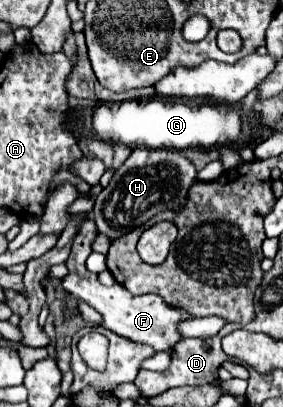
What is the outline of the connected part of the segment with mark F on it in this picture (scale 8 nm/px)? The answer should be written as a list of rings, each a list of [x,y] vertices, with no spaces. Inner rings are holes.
[[[91,218],[85,220],[81,224],[79,234],[73,240],[73,246],[71,246],[71,254],[69,254],[69,260],[67,260],[69,274],[61,280],[63,290],[67,290],[69,294],[77,296],[79,300],[91,304],[103,316],[103,326],[107,330],[115,332],[117,336],[123,336],[123,338],[127,338],[131,342],[147,344],[147,346],[155,348],[155,352],[167,352],[167,350],[171,350],[183,338],[181,332],[179,332],[179,322],[191,320],[193,316],[187,316],[187,312],[183,312],[181,308],[175,308],[175,306],[167,304],[157,294],[145,294],[145,296],[133,298],[121,284],[103,286],[97,280],[97,274],[93,274],[93,272],[89,272],[85,268],[85,260],[91,254],[91,242],[95,240],[95,234],[97,234],[97,228],[95,228],[93,220]]]

